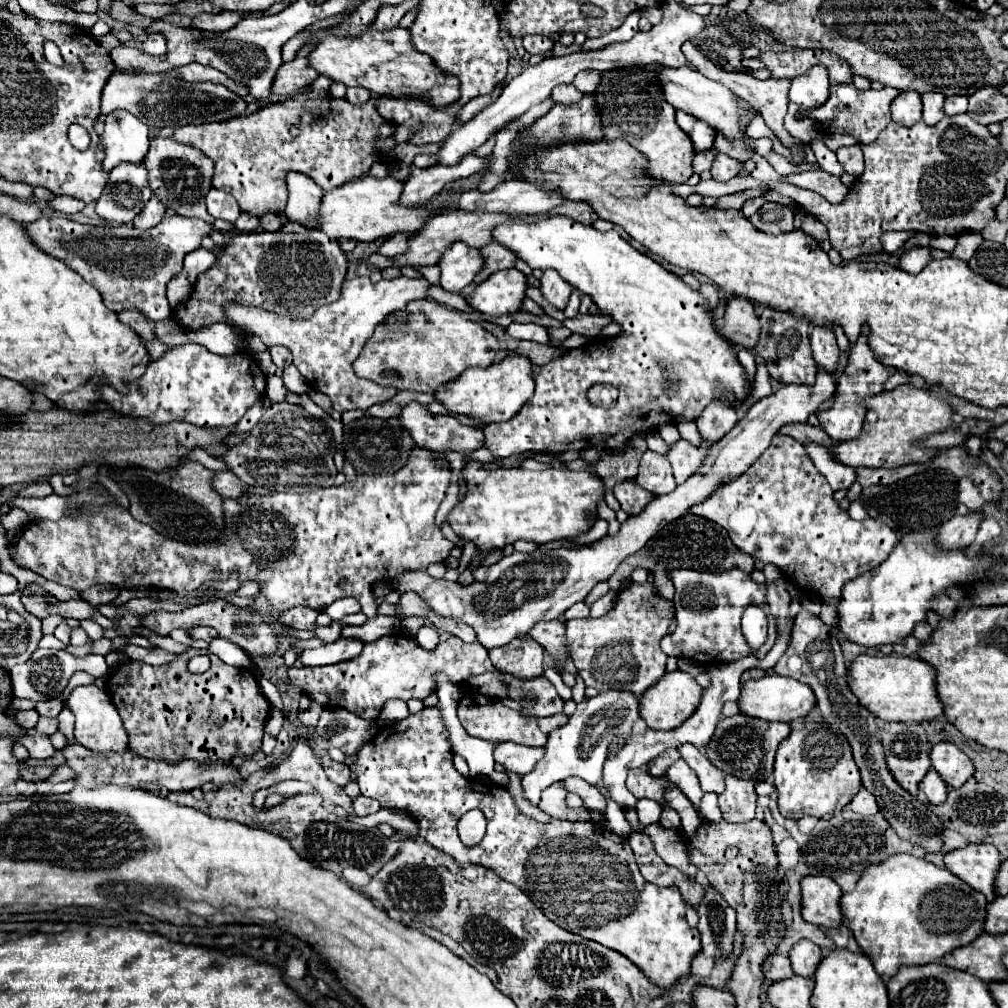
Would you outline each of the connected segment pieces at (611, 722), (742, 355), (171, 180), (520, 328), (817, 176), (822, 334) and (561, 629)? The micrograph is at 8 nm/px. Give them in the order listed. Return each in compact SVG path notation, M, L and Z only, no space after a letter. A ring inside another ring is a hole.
M601 691L595 697L589 697L577 705L577 711L569 717L569 723L561 729L549 733L549 741L545 745L545 757L533 773L521 777L521 785L525 789L525 797L537 805L545 787L555 781L563 781L569 775L583 777L585 781L597 781L603 777L603 763L607 759L607 751L613 739L627 737L631 733L631 725L639 719L639 697L629 691Z
M743 348L738 353L737 357L740 364L744 367L745 371L747 372L750 380L754 380L757 367L754 356L751 354L749 350Z
M157 137L151 141L149 153L145 157L145 167L149 169L149 187L159 201L163 201L167 207L171 207L177 215L183 217L199 217L207 223L213 223L213 217L207 213L205 207L205 195L213 187L213 161L205 157L203 151L197 147L189 147L183 143L177 143L173 139Z
M513 321L507 327L507 333L515 339L527 339L527 341L535 341L535 343L541 343L541 345L549 343L549 335L547 335L545 327L535 325L535 323L515 323Z
M803 171L803 173L787 175L785 179L793 185L799 185L803 189L809 189L809 191L823 195L829 203L835 203L835 205L843 203L849 193L849 187L845 187L841 183L841 179L837 179L825 171Z
M813 325L811 349L817 365L821 365L823 369L835 371L835 365L839 359L839 347L835 341L835 333L829 325Z
M559 619L553 621L539 621L531 631L529 637L533 637L543 649L547 649L557 663L563 663L567 657L565 649L565 625Z

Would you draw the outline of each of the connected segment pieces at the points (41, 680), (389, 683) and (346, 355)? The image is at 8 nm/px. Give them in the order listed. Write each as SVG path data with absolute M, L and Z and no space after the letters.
M37 649L29 661L25 661L23 665L15 665L9 675L11 675L11 685L13 685L13 695L15 697L23 697L23 699L31 699L31 701L47 701L47 699L55 699L61 695L61 691L67 687L71 675L75 671L85 671L89 675L103 677L109 673L109 665L105 663L105 657L101 655L91 655L91 657L83 657L77 659L71 653L65 651L57 651L57 649Z
M395 633L383 635L373 643L365 643L359 657L341 661L325 667L291 667L289 681L299 687L309 699L325 705L325 707L343 707L351 713L361 715L367 721L375 721L389 699L425 699L437 691L437 675L445 673L445 677L461 685L471 677L493 673L507 683L513 675L497 673L493 663L489 661L487 649L481 643L463 643L459 637L451 635L447 641L441 641L433 651L423 649L413 637Z
M353 277L345 279L341 287L341 297L335 303L319 307L311 317L305 319L269 313L261 307L237 305L235 301L227 301L223 305L223 313L231 323L241 325L253 335L259 335L267 347L271 345L289 347L293 353L293 365L299 369L299 373L307 379L307 383L315 391L329 395L335 411L339 413L349 409L367 411L371 405L383 403L397 391L357 377L351 369L351 363L361 353L365 341L373 335L375 325L381 323L389 313L405 309L409 301L427 297L427 287L429 287L427 279L397 277L373 283L369 277Z

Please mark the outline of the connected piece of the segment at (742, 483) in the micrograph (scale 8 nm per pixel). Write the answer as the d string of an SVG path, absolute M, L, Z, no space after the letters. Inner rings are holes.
M775 435L773 441L771 441L771 445L767 447L767 451L765 451L743 475L739 475L739 477L735 477L733 481L729 481L729 485L727 485L727 483L719 485L703 503L691 505L691 507L689 507L689 513L701 515L701 517L705 517L705 519L709 519L709 521L715 521L717 525L725 527L727 533L729 533L729 537L731 537L731 541L733 541L741 551L749 553L749 555L755 557L755 559L761 559L763 563L773 563L773 565L777 565L777 567L781 569L783 577L785 577L789 583L797 585L799 591L805 591L807 597L817 597L817 599L821 599L823 605L831 605L833 609L837 609L839 599L841 599L841 589L843 589L843 585L845 585L847 581L859 577L861 573L867 573L869 569L875 569L875 567L877 567L881 561L885 561L885 557L889 557L889 553L899 545L899 539L897 539L895 531L893 531L889 525L885 525L883 521L853 521L853 519L849 517L849 513L847 513L845 509L841 509L841 505L833 499L833 489L831 489L831 485L829 485L829 483L825 481L825 477L815 469L815 465L813 465L811 459L807 457L803 445L801 445L799 441L795 441L793 437L787 437L787 435Z

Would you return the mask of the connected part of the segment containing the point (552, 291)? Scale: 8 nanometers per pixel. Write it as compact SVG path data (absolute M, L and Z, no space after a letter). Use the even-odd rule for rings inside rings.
M553 269L545 271L543 277L541 277L541 293L543 297L557 309L565 309L567 307L567 301L569 301L569 295L571 295L571 285L559 275L559 273L553 273Z

